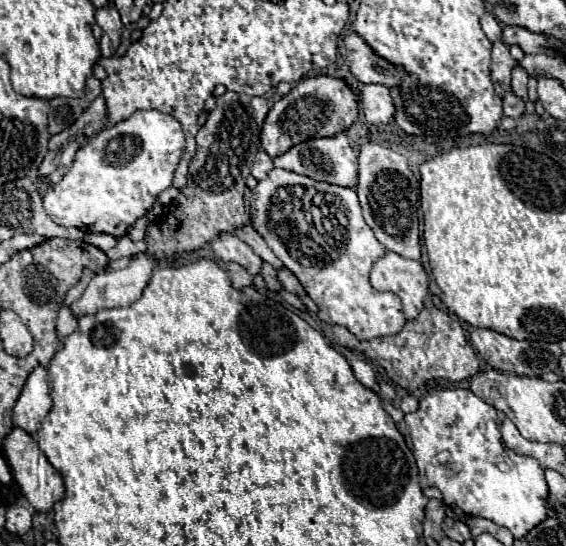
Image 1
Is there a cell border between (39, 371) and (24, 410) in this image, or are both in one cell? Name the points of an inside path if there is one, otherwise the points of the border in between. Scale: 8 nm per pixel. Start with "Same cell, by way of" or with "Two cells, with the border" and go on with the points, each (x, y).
Same cell, by way of (35, 391)

